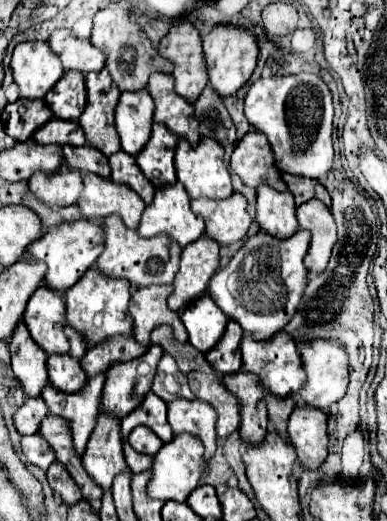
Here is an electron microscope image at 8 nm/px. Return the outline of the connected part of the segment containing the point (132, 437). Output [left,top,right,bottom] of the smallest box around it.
[127,425,163,455]

